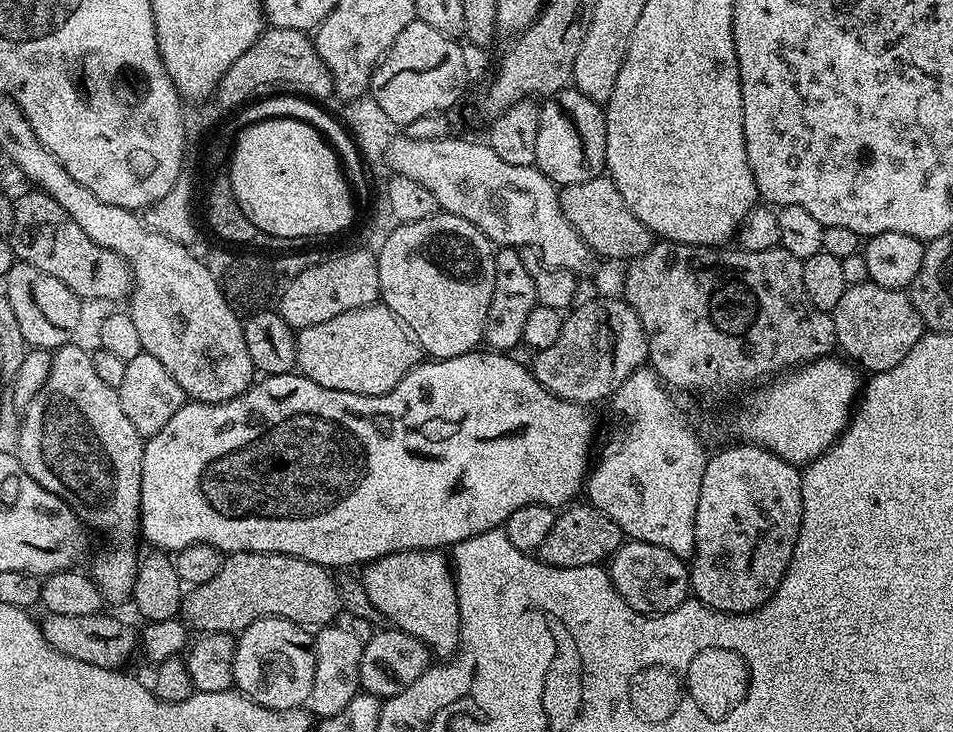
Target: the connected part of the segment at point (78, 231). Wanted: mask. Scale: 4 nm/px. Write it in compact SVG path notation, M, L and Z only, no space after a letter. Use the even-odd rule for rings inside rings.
M39 190L31 191L15 197L14 226L7 235L17 261L38 266L38 270L58 278L58 282L70 286L72 293L85 301L120 300L123 296L125 299L132 290L132 271L125 260L114 250L106 250L106 246L92 241L54 198Z

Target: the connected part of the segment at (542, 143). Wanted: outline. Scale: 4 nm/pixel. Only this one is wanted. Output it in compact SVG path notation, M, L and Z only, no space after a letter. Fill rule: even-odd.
M569 86L539 105L538 150L535 167L557 186L592 180L605 171L606 122L604 108Z

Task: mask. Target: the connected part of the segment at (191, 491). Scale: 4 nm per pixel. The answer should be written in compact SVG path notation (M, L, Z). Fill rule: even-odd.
M477 350L467 352L458 358L446 358L445 360L429 359L428 364L425 362L417 363L416 367L410 369L402 378L402 382L398 382L398 386L394 386L394 390L390 390L381 396L367 396L366 394L350 394L346 390L330 390L326 386L318 386L318 382L314 382L310 378L301 376L295 371L287 372L286 374L278 374L277 376L264 376L257 379L251 388L247 388L240 396L235 396L233 400L227 400L221 404L197 404L195 402L185 402L180 407L178 414L174 414L174 418L170 418L170 422L166 422L166 426L162 426L162 430L158 430L158 434L147 437L144 445L144 457L142 458L142 494L140 495L140 531L139 535L144 536L152 543L151 547L156 550L163 550L169 554L181 552L187 544L209 544L214 546L219 552L231 554L233 552L273 552L274 554L290 554L297 556L303 560L309 560L315 564L321 564L323 568L329 570L337 570L336 568L352 568L371 564L372 561L389 556L395 552L405 552L406 550L418 550L419 548L434 548L437 550L451 549L452 545L462 542L466 538L474 538L483 532L489 532L495 528L500 528L508 521L510 514L514 514L514 510L522 510L522 506L527 504L545 504L553 510L559 509L561 506L568 506L577 499L576 496L581 495L582 489L586 484L586 477L590 471L590 456L588 460L588 451L592 448L592 416L587 407L583 404L575 404L569 400L558 398L554 394L550 394L548 390L543 388L532 375L531 371L525 366L517 364L513 359L509 358L503 352L495 350Z

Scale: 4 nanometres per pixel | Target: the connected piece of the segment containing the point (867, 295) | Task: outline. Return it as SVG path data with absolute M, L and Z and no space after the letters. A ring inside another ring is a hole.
M871 282L848 285L830 315L839 351L844 351L841 353L853 365L869 368L867 371L872 374L898 366L898 362L902 362L902 358L906 358L906 354L910 354L910 350L914 350L916 343L926 335L922 318L918 310L914 310L907 291Z

